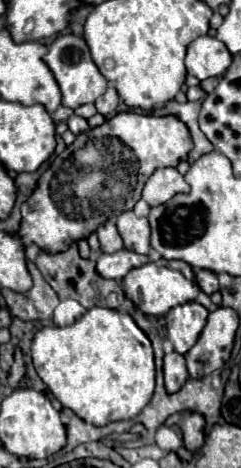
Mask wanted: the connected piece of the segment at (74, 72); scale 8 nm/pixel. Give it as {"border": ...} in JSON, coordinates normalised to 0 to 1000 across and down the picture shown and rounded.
{"border":[[[311,75],[237,79],[220,88],[220,96],[203,100],[195,118],[178,122],[178,130],[203,139],[203,147],[220,152],[228,169],[237,169],[237,177],[253,186],[270,229],[320,233],[328,224],[386,220],[402,207],[419,207],[444,194],[444,169],[419,160],[419,152],[386,135],[369,100],[361,100],[344,79],[311,79]]]}

